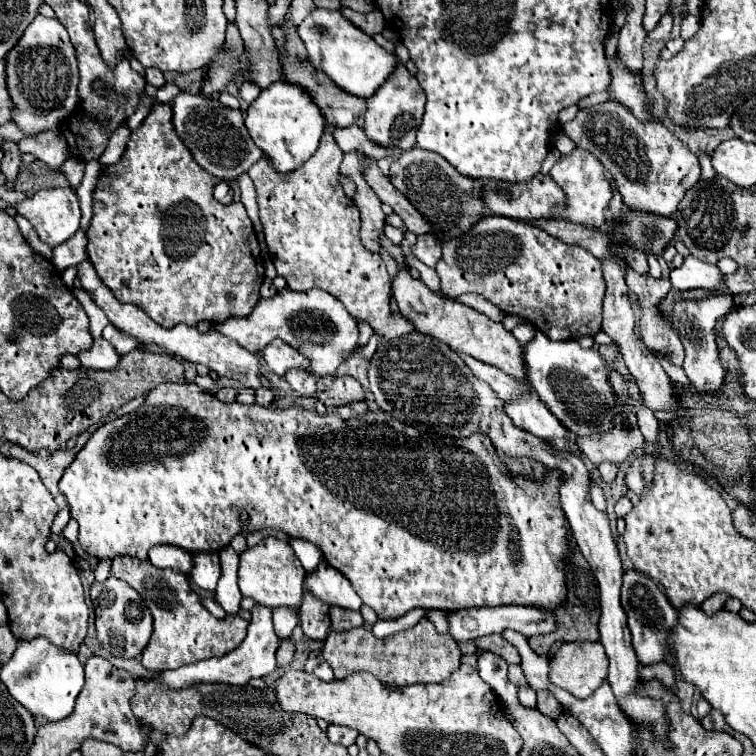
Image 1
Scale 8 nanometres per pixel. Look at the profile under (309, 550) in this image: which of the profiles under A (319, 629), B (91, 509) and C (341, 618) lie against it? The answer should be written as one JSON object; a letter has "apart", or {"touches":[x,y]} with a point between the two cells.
{"A":"apart","B":{"touches":[310,543]},"C":"apart"}

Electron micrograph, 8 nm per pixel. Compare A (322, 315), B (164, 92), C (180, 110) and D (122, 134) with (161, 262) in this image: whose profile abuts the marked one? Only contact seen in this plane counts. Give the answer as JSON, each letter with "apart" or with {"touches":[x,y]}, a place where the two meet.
{"A":{"touches":[239,316]},"B":{"touches":[161,102]},"C":{"touches":[187,147]},"D":{"touches":[122,154]}}

